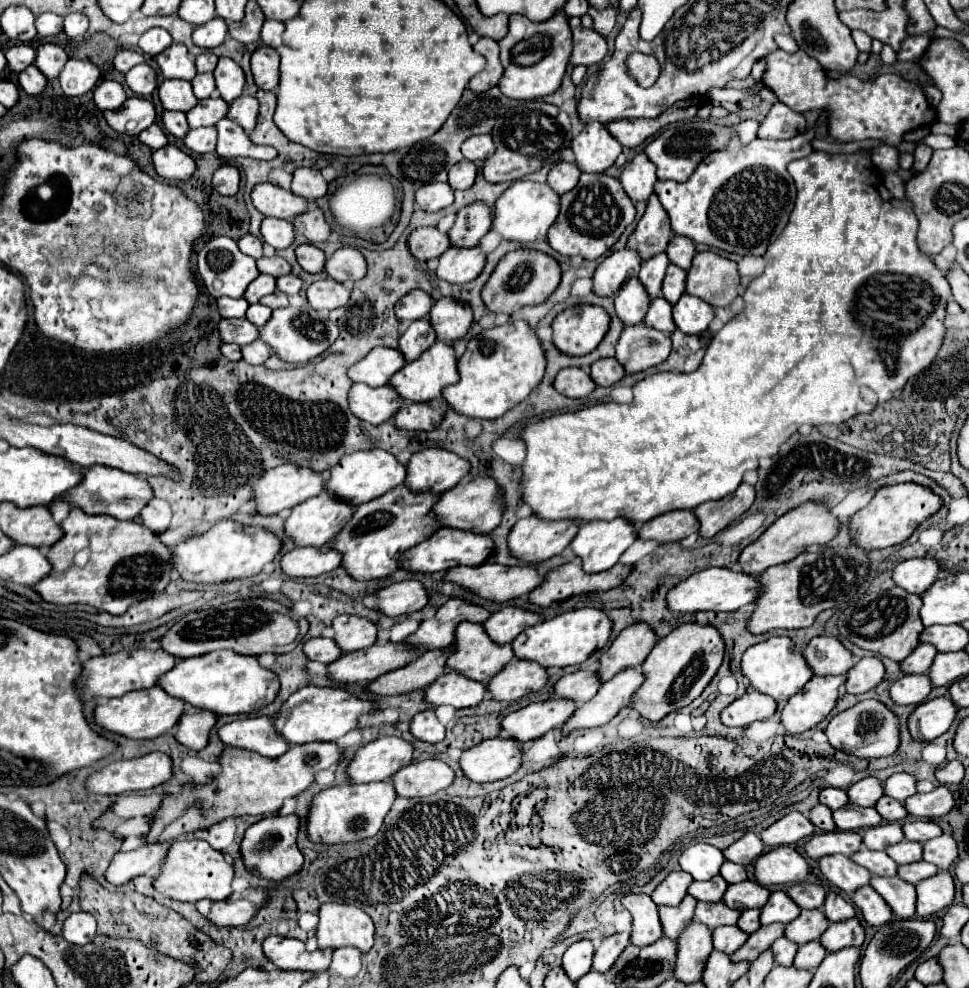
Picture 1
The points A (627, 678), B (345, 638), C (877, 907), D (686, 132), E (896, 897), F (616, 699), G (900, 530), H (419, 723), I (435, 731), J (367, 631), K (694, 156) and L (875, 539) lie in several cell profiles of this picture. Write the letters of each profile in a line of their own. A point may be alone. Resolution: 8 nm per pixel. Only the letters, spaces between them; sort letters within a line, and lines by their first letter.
A F
B J
C
D K
E
G L
H I

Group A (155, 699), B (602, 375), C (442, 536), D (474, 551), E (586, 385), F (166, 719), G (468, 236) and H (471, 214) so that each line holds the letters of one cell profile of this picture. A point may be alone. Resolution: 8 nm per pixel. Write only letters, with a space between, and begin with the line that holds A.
A F
B
C D
E
G H

